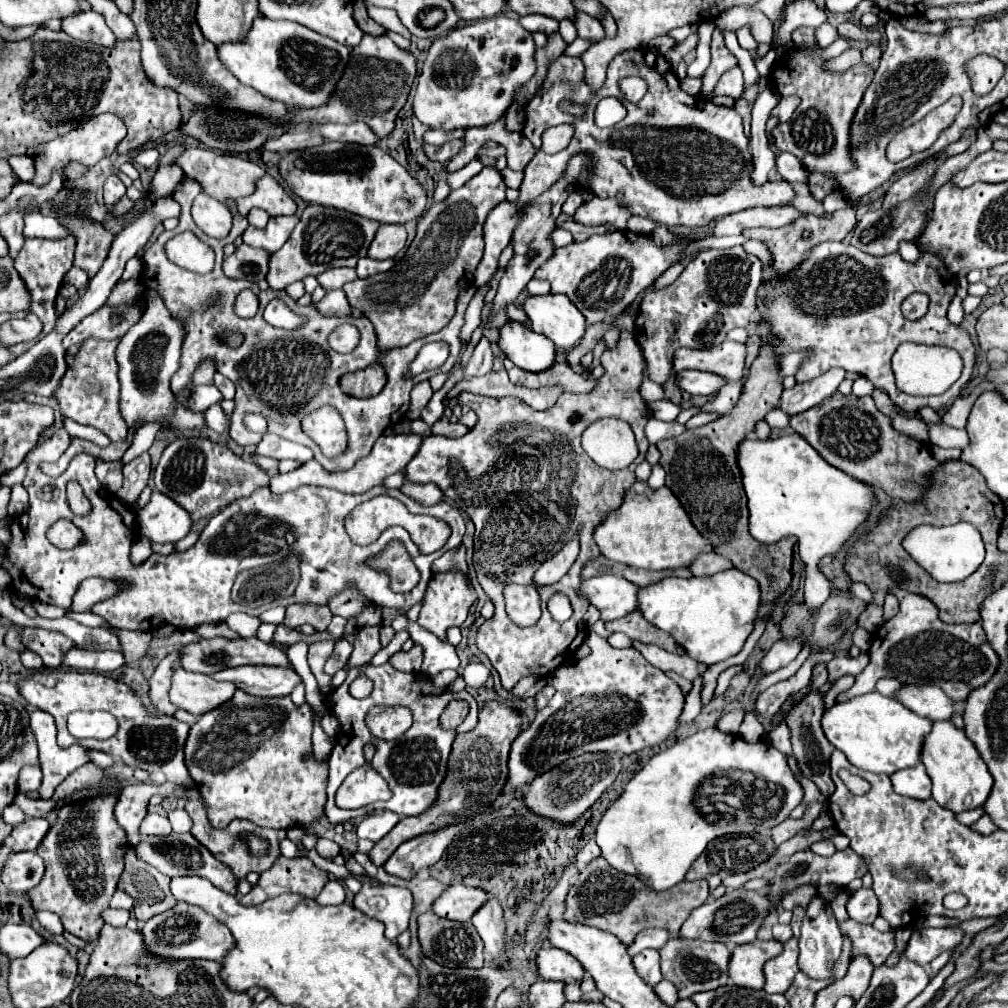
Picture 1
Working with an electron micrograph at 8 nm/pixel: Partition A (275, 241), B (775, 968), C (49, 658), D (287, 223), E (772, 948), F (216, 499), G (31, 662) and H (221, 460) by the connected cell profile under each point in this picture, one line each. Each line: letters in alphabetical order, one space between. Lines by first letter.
A D
B
C
E
F H
G

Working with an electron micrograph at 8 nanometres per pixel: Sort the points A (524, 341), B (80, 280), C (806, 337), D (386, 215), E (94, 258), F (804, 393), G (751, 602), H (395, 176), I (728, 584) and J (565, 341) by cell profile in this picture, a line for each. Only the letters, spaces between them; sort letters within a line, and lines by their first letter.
A
B
C
D H
E
F
G I
J

